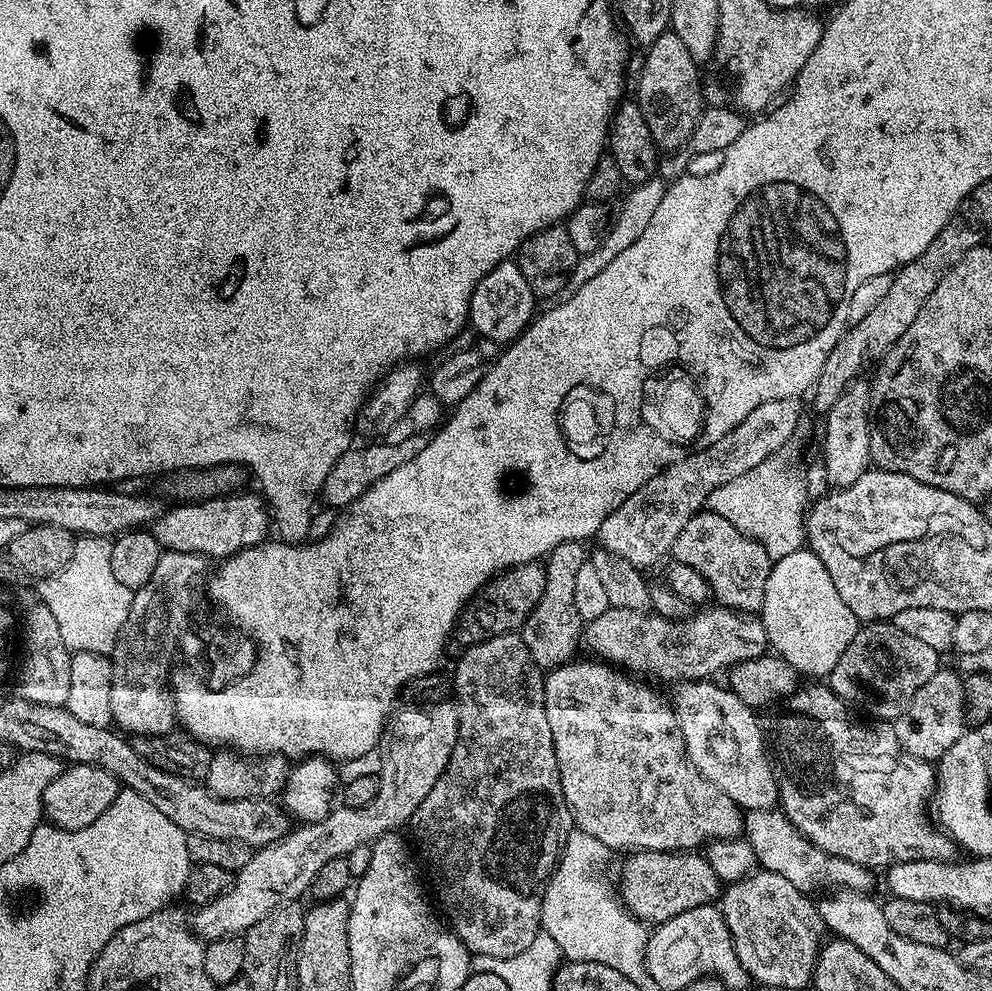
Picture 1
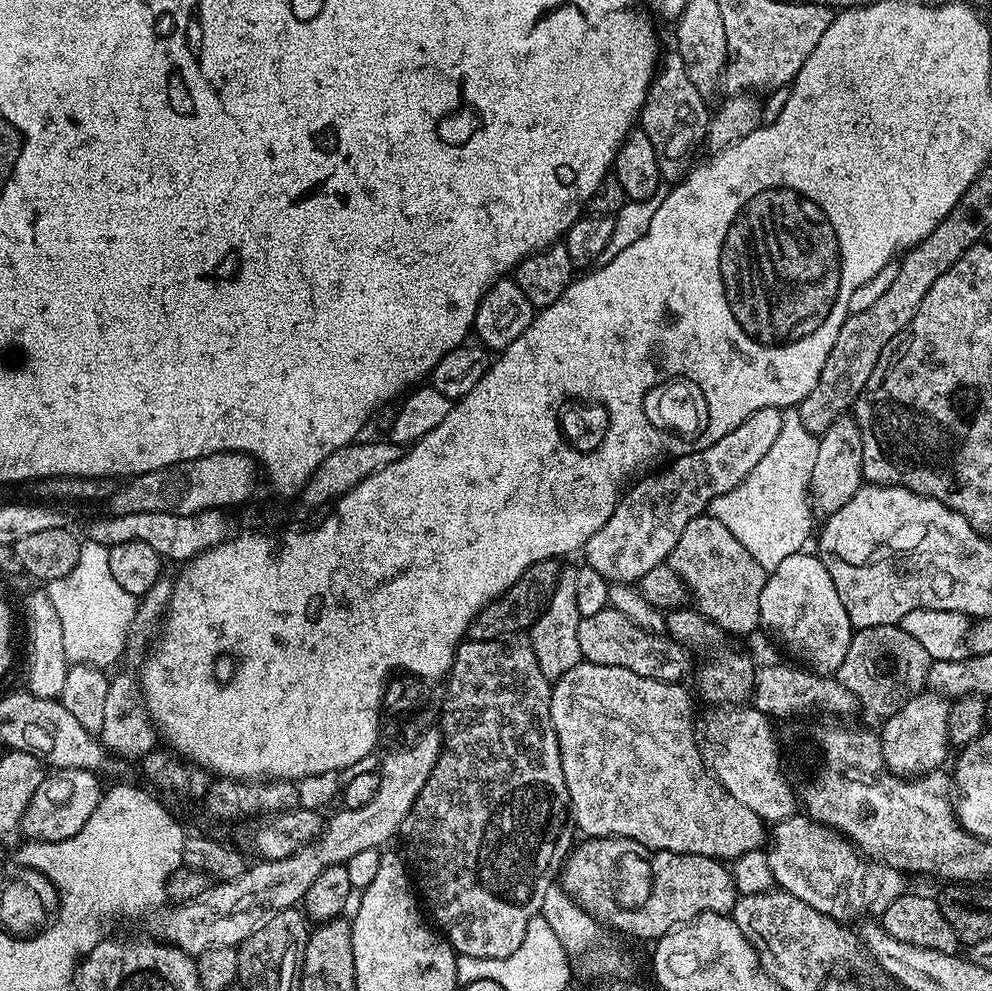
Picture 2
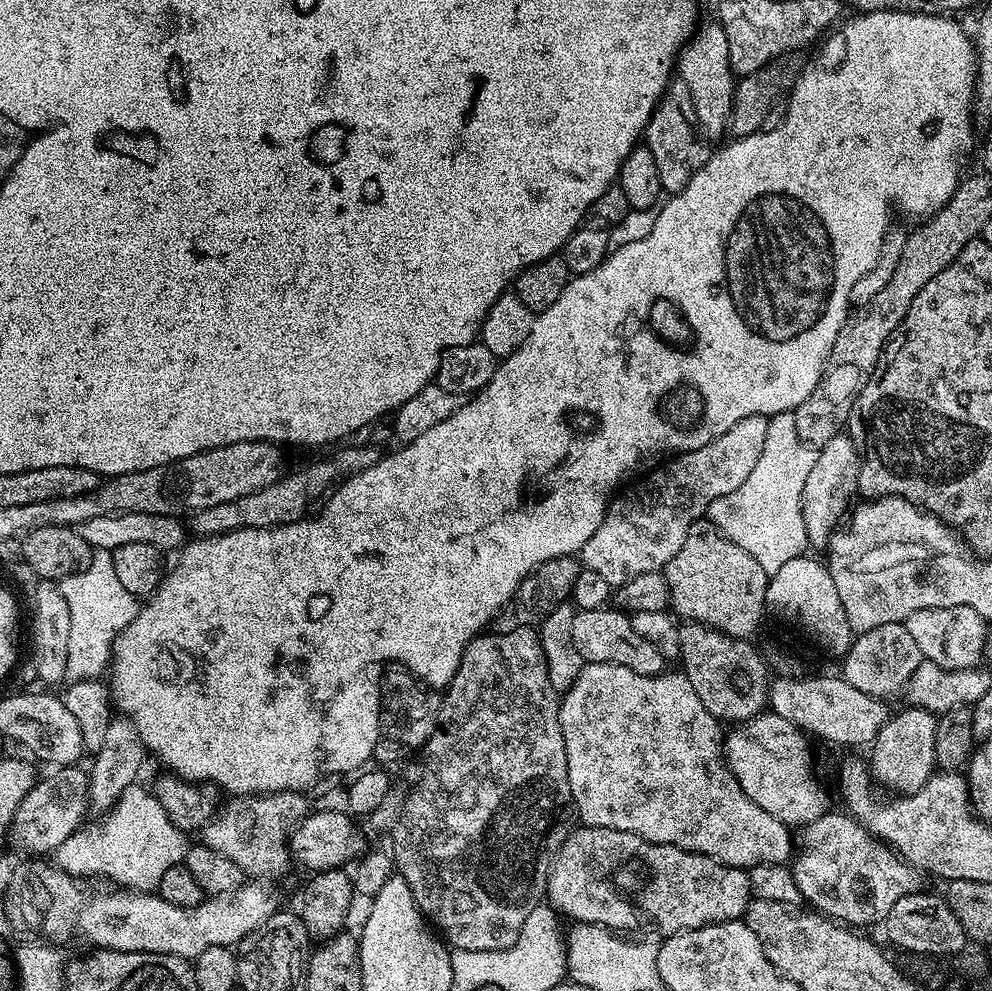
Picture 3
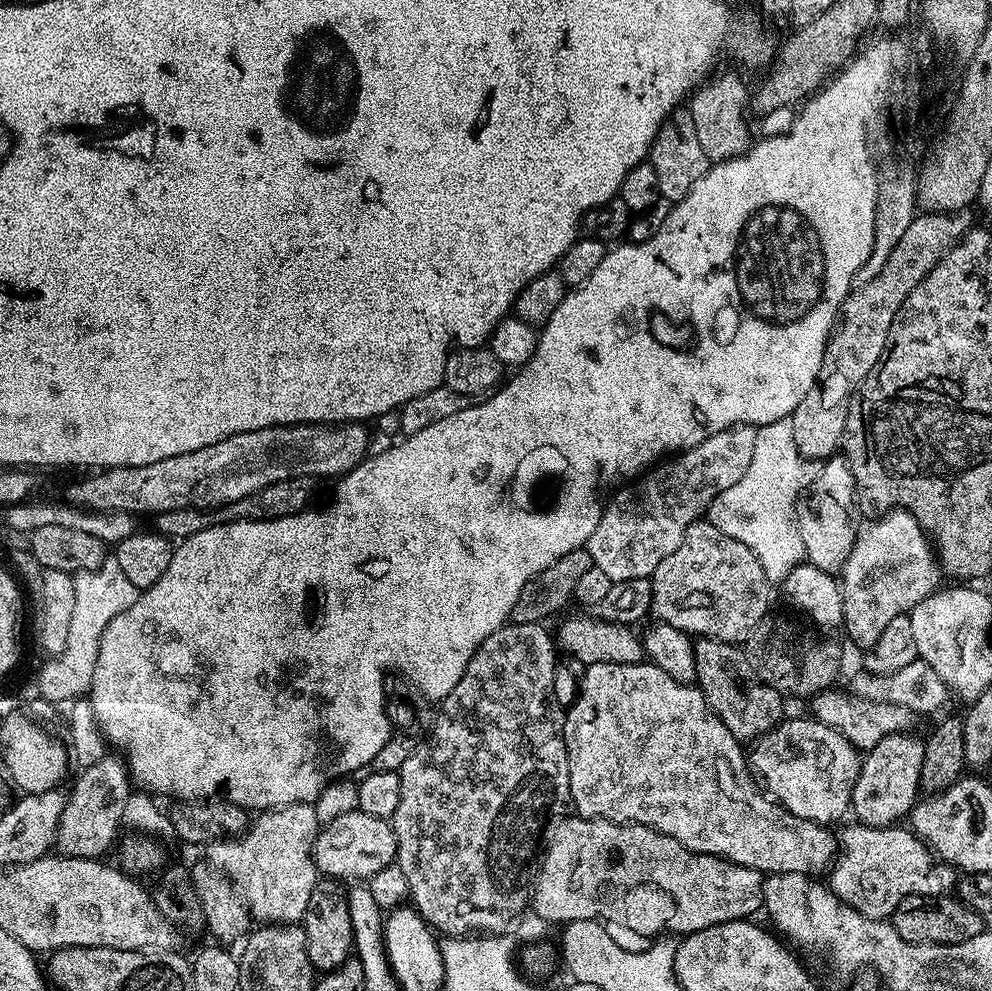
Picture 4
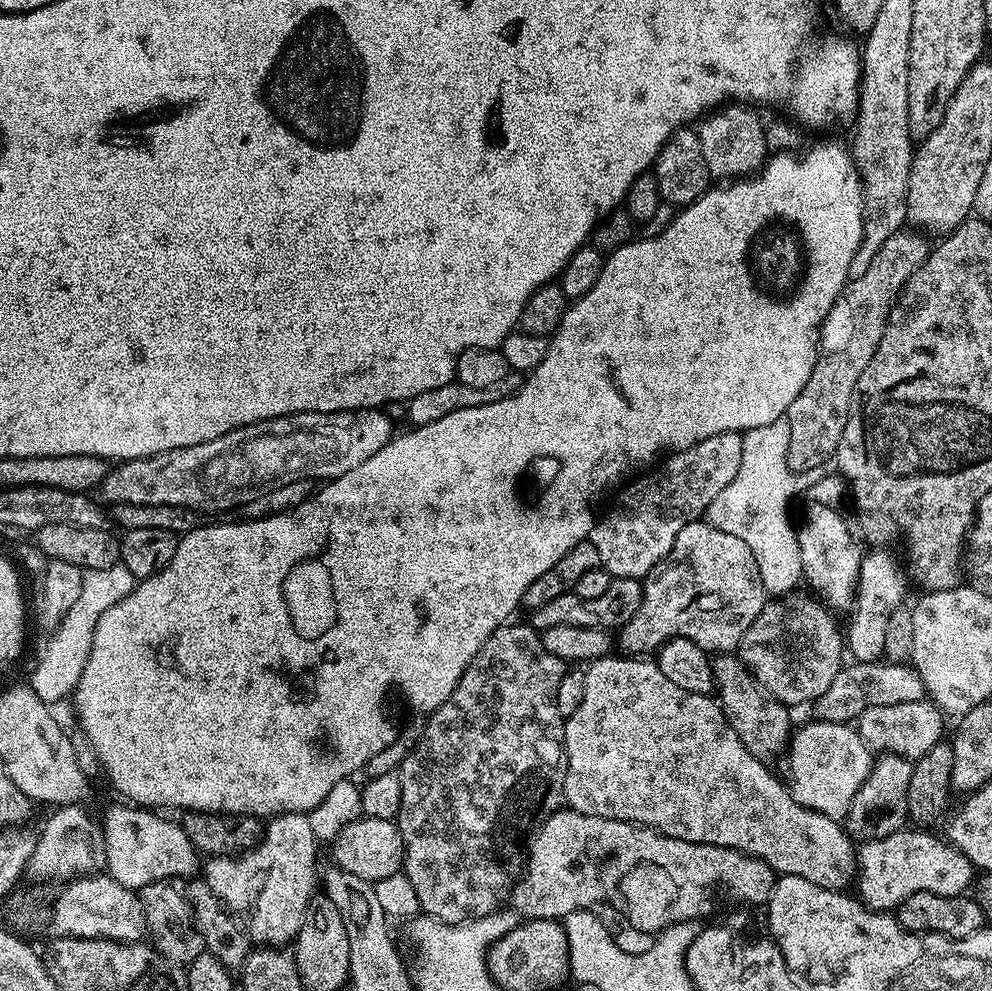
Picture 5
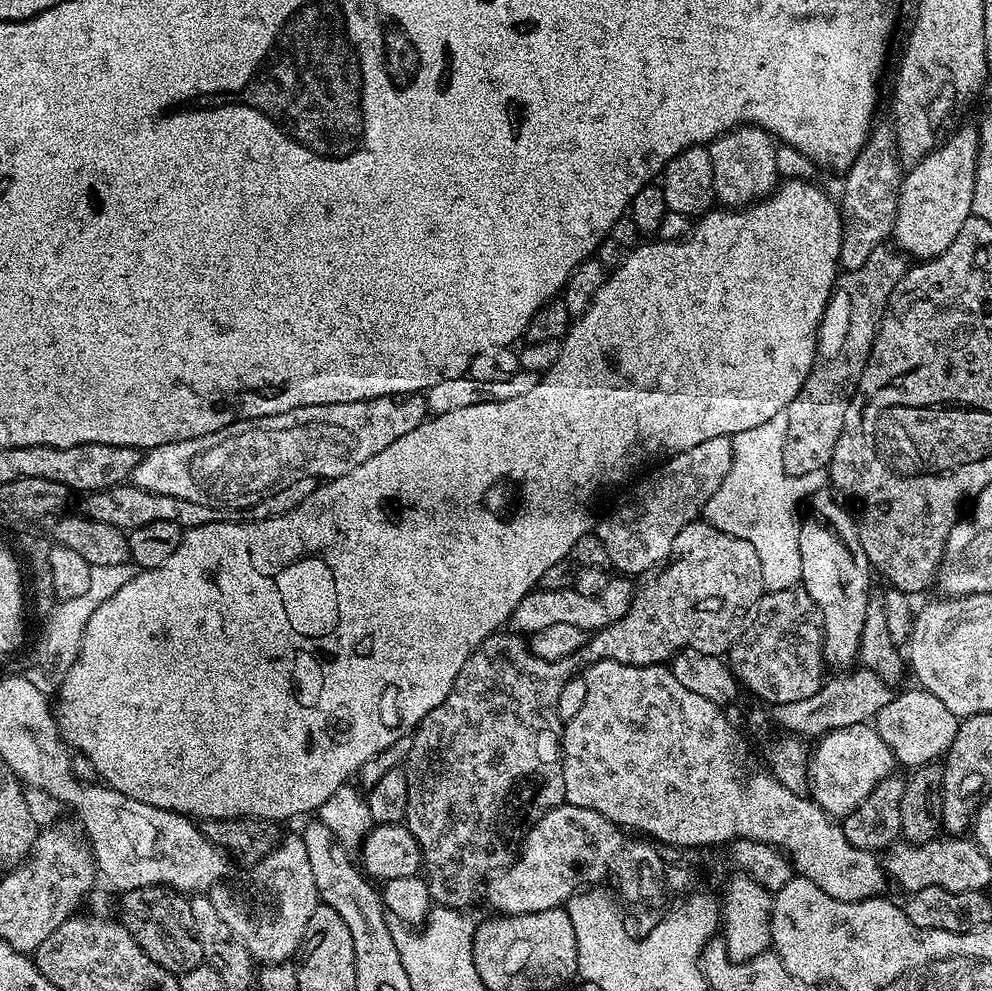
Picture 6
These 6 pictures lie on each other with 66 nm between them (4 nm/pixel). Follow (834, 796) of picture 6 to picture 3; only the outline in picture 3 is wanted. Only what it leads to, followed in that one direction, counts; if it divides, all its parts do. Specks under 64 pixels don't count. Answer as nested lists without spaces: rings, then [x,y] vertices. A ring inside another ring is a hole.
[[[765,710],[731,731],[722,740],[722,759],[750,802],[789,826],[809,824],[829,811],[828,796],[812,773],[812,748],[803,728]]]

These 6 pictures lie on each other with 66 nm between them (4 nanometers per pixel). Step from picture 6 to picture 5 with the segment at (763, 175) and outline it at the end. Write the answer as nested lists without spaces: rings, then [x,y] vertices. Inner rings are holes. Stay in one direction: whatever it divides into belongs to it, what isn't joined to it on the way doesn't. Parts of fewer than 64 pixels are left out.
[[[728,102],[699,121],[698,135],[702,142],[702,158],[706,158],[708,174],[713,181],[747,178],[764,167],[770,155],[764,137],[766,124],[765,121],[760,121],[758,113],[751,110],[756,111],[740,102]]]

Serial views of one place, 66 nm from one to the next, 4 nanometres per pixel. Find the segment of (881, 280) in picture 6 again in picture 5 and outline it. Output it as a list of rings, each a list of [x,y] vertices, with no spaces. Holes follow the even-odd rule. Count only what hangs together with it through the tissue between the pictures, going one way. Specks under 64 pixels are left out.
[[[901,230],[890,234],[890,238],[886,238],[882,250],[878,250],[878,254],[874,256],[874,262],[870,262],[866,274],[862,274],[862,278],[849,280],[834,302],[830,314],[826,314],[824,324],[820,328],[820,343],[814,370],[810,374],[810,378],[806,378],[806,386],[802,386],[802,394],[798,394],[798,398],[794,398],[794,402],[790,402],[786,413],[786,419],[790,422],[788,465],[791,466],[793,472],[797,474],[816,472],[827,460],[829,463],[835,457],[836,447],[842,438],[842,430],[846,426],[854,386],[858,386],[858,378],[862,378],[862,370],[866,370],[866,366],[870,366],[870,362],[878,350],[878,342],[882,342],[884,327],[897,296],[906,286],[908,279],[926,262],[930,251],[928,240],[927,235],[917,234],[912,230]]]

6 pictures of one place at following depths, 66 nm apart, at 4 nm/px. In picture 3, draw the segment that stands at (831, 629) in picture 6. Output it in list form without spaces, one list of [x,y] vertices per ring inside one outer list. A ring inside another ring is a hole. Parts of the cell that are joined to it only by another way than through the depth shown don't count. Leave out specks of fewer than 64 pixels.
[[[841,434],[819,445],[814,467],[810,469],[806,486],[802,488],[802,518],[806,522],[808,543],[813,549],[827,549],[829,538],[841,527],[842,518],[849,515],[848,503],[858,492],[859,469],[858,450],[851,436]]]

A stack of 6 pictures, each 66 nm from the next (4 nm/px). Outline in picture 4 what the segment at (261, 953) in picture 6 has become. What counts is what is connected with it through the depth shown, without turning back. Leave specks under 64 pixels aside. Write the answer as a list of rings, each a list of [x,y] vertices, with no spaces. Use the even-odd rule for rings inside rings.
[[[287,804],[281,808],[269,808],[261,811],[260,816],[249,823],[247,829],[235,838],[213,840],[203,845],[203,859],[210,867],[216,869],[233,885],[241,901],[248,909],[253,921],[264,926],[277,924],[295,924],[303,921],[306,914],[306,902],[316,888],[318,873],[312,860],[312,842],[322,827],[322,821],[316,816],[316,805]]]

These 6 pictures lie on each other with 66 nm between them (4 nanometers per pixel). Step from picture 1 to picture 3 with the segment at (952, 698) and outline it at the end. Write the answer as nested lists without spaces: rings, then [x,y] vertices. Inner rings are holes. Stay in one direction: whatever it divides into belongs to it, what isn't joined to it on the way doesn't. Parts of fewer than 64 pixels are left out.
[[[904,706],[897,716],[896,713],[889,715],[870,745],[870,771],[873,781],[881,789],[901,796],[909,796],[922,790],[922,786],[926,786],[926,782],[937,771],[934,754],[935,729],[936,716],[924,708]]]

